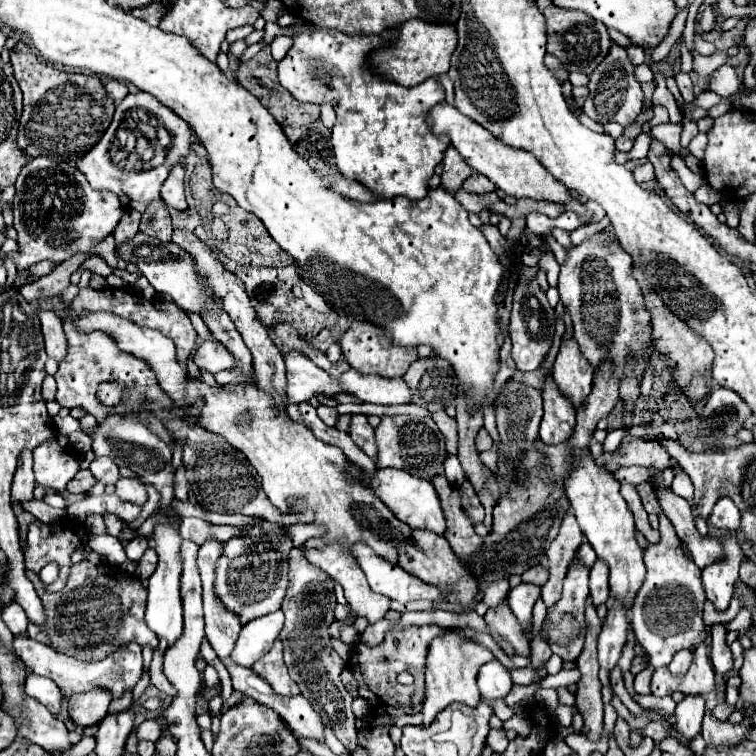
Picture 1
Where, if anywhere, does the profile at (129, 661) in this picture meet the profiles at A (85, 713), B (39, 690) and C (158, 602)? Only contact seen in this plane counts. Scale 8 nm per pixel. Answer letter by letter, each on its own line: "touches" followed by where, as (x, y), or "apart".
A: touches (94, 688)
B: touches (48, 678)
C: apart

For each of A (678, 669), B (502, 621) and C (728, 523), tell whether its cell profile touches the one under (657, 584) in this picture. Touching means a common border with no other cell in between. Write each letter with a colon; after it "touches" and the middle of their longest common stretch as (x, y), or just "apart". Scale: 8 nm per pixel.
A: touches (678, 651)
B: apart
C: apart

